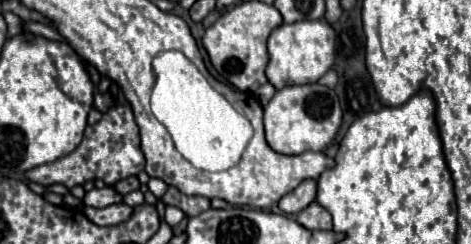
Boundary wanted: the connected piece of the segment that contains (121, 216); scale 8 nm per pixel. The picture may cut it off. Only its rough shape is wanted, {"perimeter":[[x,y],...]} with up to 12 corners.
{"perimeter":[[111,204],[85,208],[97,226],[113,226],[129,220],[133,208]]}

